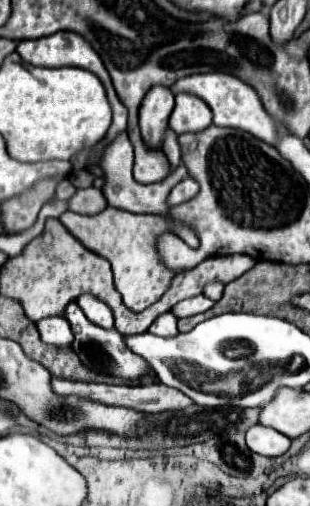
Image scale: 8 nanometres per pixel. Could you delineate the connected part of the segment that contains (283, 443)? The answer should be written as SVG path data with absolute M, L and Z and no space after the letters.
M253 425L247 431L247 447L259 455L265 455L265 457L283 455L289 449L289 445L291 445L291 439L275 429Z

